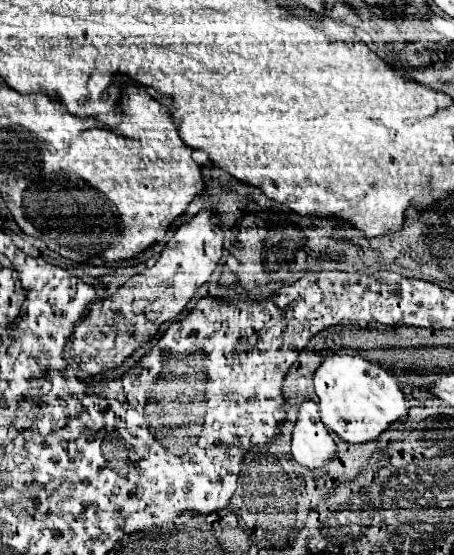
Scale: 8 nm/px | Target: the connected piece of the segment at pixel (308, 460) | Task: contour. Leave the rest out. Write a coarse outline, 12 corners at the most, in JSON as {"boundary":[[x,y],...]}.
{"boundary":[[313,400],[299,404],[291,454],[313,472],[335,454],[335,442]]}

